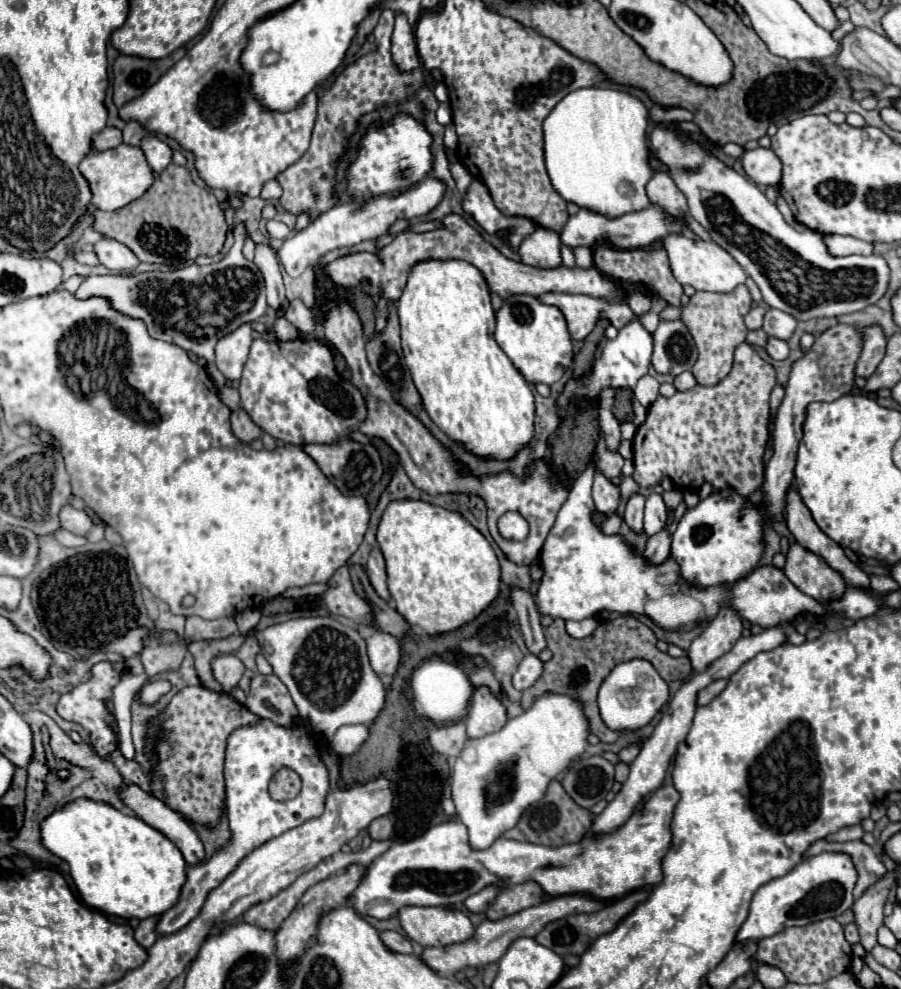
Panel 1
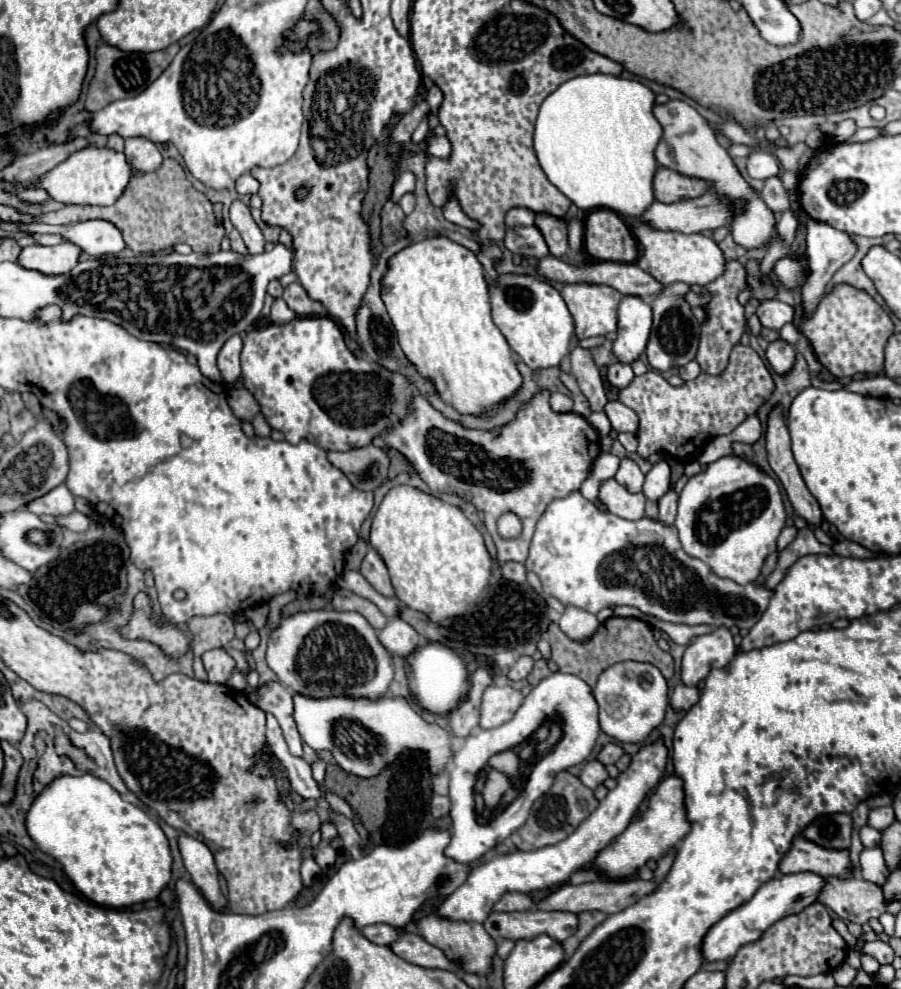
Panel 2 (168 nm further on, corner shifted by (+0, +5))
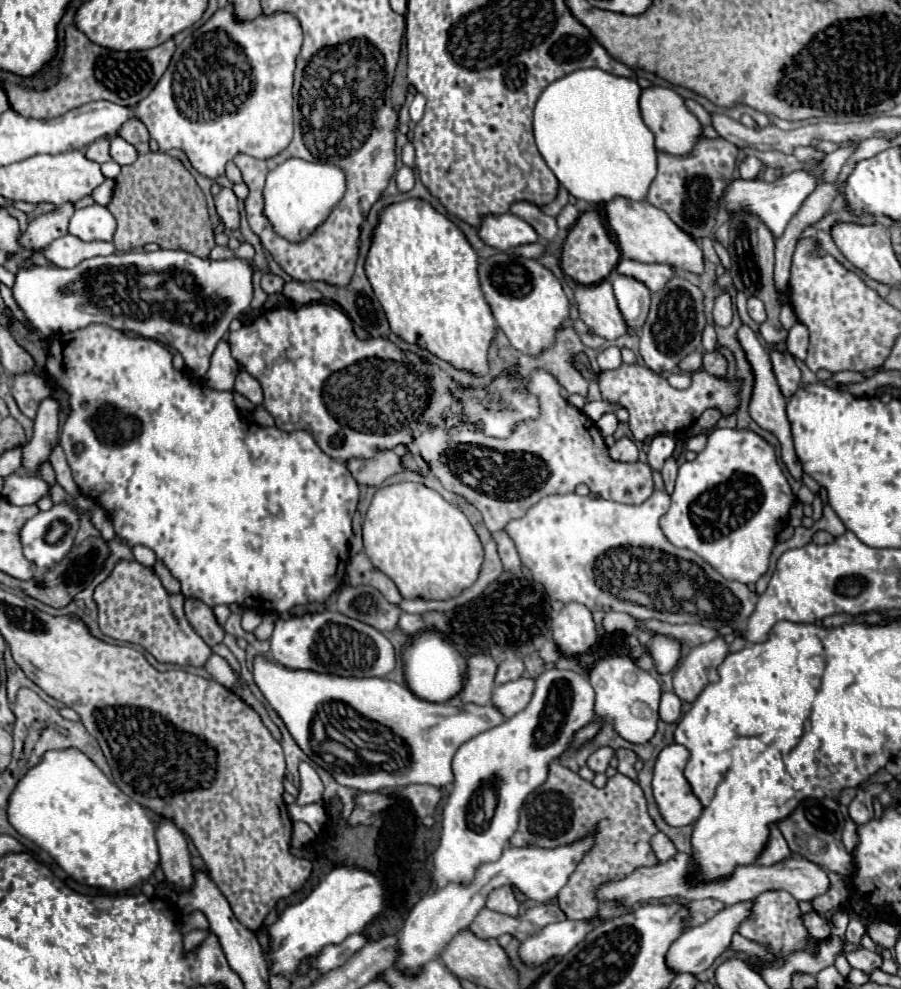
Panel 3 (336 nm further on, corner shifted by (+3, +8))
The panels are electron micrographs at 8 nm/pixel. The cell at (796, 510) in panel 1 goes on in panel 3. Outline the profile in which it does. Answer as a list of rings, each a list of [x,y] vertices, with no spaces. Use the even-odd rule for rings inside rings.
[[[741,325],[741,329],[737,331],[737,341],[745,353],[745,359],[747,363],[751,365],[751,371],[753,371],[753,393],[751,393],[751,401],[749,401],[749,415],[751,419],[767,429],[767,431],[773,431],[781,443],[781,457],[783,457],[783,463],[787,465],[787,469],[791,471],[791,475],[795,479],[801,479],[801,463],[795,455],[795,447],[793,447],[793,435],[791,435],[791,425],[789,425],[789,419],[787,419],[787,413],[785,413],[785,407],[787,407],[787,399],[783,397],[779,385],[777,385],[777,379],[773,375],[773,369],[771,369],[771,359],[769,359],[769,353],[765,351],[765,347],[759,343],[757,335],[747,327],[747,325]]]

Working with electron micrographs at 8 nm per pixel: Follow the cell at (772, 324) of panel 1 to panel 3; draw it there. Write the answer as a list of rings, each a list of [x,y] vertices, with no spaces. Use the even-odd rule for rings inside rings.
[[[749,297],[747,299],[747,309],[749,309],[749,315],[751,315],[753,321],[757,321],[757,323],[763,323],[765,321],[767,315],[765,315],[765,305],[763,305],[761,299]]]

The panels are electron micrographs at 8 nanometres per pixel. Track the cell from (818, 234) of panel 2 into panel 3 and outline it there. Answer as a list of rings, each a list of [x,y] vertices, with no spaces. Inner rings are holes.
[[[795,323],[789,329],[789,337],[787,337],[787,351],[793,353],[795,359],[805,361],[807,357],[807,345],[809,345],[809,333],[807,327],[801,323]]]

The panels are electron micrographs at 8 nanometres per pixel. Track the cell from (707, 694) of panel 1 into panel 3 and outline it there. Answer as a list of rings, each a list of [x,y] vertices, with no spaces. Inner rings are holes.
[[[663,693],[661,695],[659,717],[665,723],[675,723],[681,717],[681,699],[675,693]]]

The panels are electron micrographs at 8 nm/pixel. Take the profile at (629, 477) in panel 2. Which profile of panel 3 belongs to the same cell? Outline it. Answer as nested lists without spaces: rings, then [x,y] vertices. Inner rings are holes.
[[[621,437],[621,439],[615,441],[615,445],[609,449],[609,455],[611,455],[615,461],[629,461],[629,463],[633,463],[633,461],[637,461],[637,457],[639,457],[639,449],[637,449],[637,445],[635,445],[633,439]]]

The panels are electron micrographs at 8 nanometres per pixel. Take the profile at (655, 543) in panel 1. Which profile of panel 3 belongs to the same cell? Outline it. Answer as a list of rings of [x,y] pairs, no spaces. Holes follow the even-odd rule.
[[[669,457],[661,469],[663,473],[663,481],[665,481],[665,491],[673,493],[673,485],[675,485],[675,477],[677,477],[677,459]]]

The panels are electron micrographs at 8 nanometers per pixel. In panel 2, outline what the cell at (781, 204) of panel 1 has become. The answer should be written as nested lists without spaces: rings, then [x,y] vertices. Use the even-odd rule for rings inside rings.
[[[768,178],[764,190],[760,192],[764,202],[774,210],[774,212],[786,212],[790,210],[790,192],[784,188],[780,178]]]

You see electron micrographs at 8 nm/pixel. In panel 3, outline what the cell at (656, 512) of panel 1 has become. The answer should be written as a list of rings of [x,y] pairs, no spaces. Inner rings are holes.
[[[657,435],[657,437],[653,437],[653,441],[649,445],[649,453],[647,453],[649,467],[651,469],[661,469],[663,461],[673,455],[673,449],[675,449],[675,437],[673,435]]]

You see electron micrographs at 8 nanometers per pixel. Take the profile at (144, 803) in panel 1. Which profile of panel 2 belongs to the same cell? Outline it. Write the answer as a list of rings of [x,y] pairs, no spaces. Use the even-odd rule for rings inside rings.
[[[180,832],[178,836],[178,848],[184,860],[184,868],[190,872],[192,882],[204,892],[204,898],[216,908],[226,906],[226,898],[220,894],[218,870],[210,848],[198,838],[184,832]]]

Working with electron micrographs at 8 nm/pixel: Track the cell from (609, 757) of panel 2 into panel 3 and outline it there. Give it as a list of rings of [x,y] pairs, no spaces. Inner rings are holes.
[[[601,747],[601,749],[597,749],[591,757],[589,757],[589,761],[587,761],[587,767],[593,771],[593,773],[605,773],[605,769],[607,769],[607,765],[609,765],[609,759],[613,757],[613,749],[609,749],[609,747]]]

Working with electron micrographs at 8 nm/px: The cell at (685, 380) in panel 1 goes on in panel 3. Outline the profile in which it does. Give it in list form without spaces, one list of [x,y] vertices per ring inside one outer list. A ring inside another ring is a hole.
[[[697,349],[697,351],[689,353],[689,355],[679,363],[679,369],[681,369],[683,373],[695,373],[695,371],[701,369],[701,365],[703,365],[703,353],[701,353],[701,349]]]

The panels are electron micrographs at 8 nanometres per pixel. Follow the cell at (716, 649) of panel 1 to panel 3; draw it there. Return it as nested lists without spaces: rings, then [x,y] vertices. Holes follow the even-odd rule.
[[[723,637],[693,647],[673,671],[673,693],[685,703],[693,703],[705,685],[717,681],[717,667],[725,655],[727,643]]]

